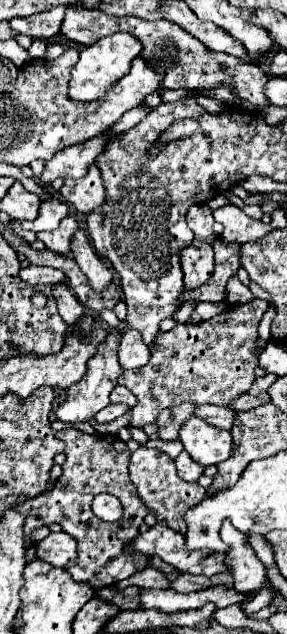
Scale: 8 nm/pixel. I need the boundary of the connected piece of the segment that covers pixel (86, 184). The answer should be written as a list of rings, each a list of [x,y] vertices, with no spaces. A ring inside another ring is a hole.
[[[95,165],[89,167],[87,175],[81,179],[65,179],[61,187],[61,195],[67,203],[71,203],[81,213],[91,213],[105,203],[103,179]]]

